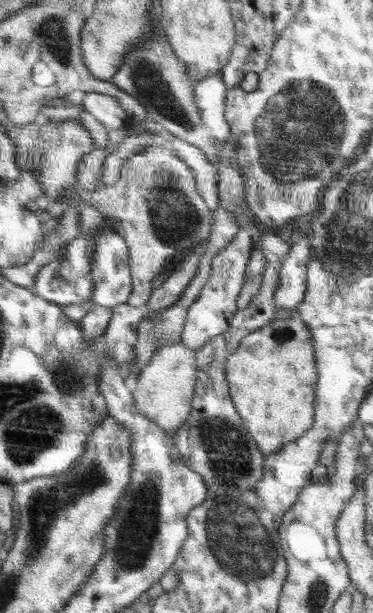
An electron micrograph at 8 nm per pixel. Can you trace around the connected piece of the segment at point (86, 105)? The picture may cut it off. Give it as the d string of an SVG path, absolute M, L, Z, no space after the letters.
M87 92L84 93L82 104L84 110L87 110L108 130L120 129L130 122L124 108L113 96Z

